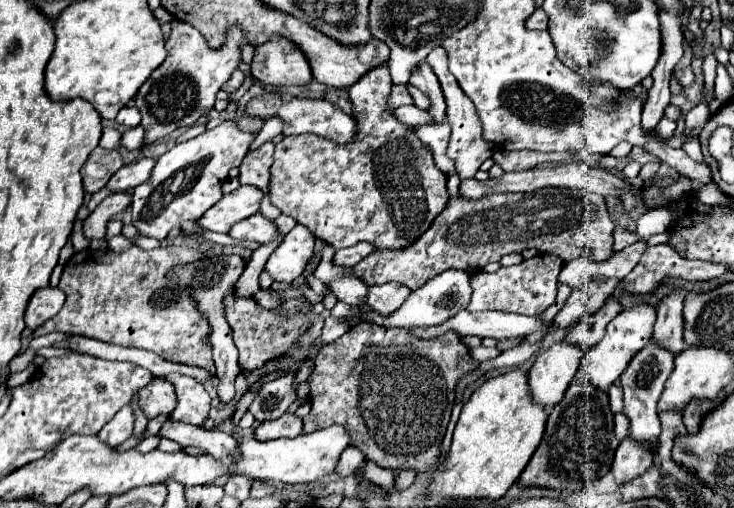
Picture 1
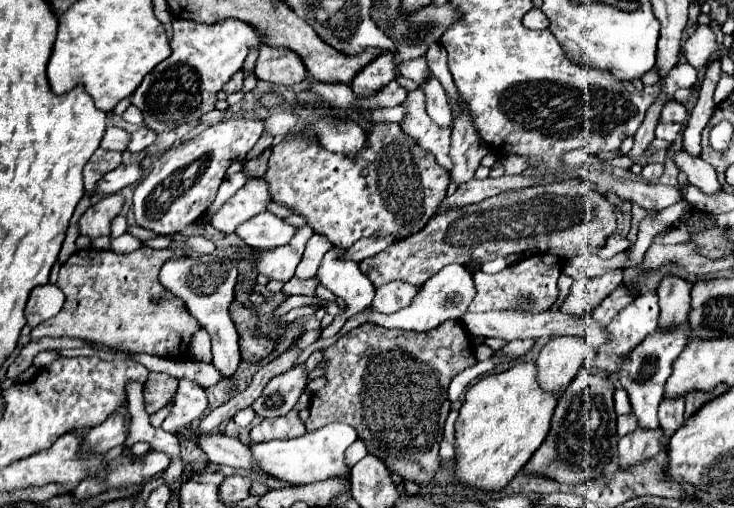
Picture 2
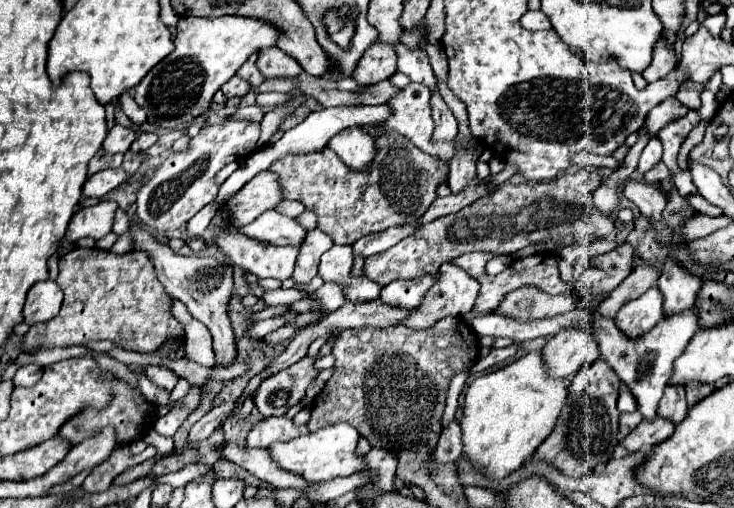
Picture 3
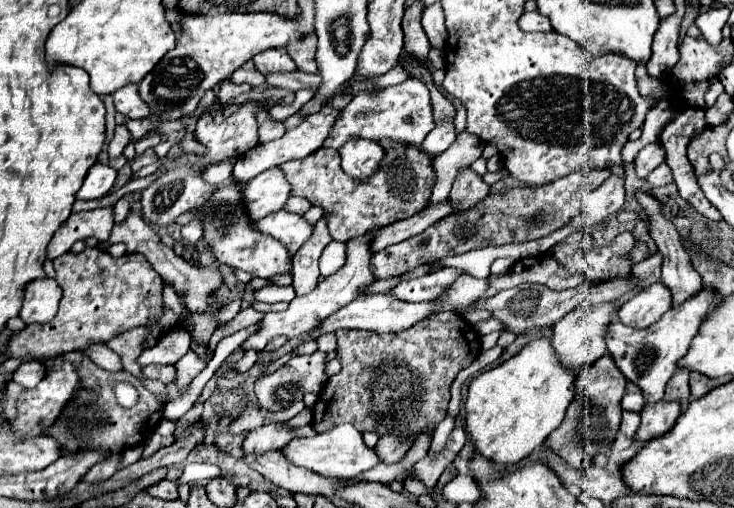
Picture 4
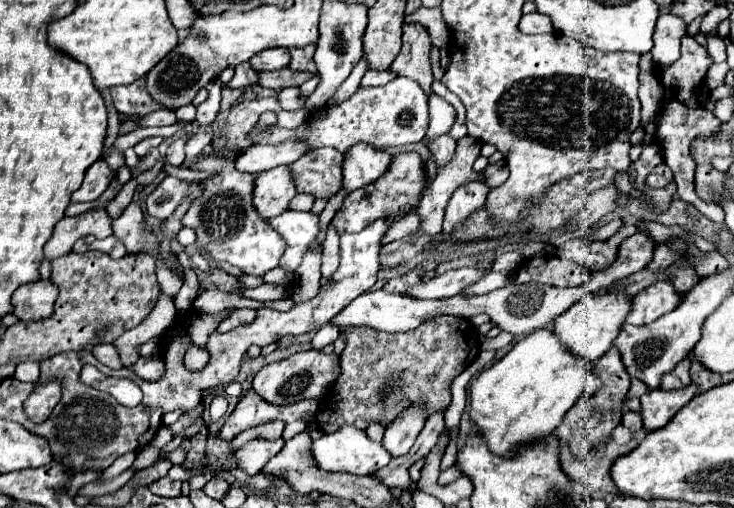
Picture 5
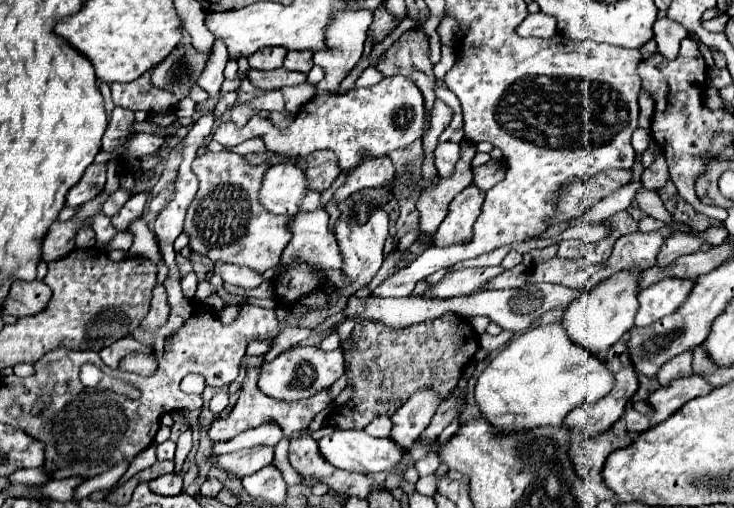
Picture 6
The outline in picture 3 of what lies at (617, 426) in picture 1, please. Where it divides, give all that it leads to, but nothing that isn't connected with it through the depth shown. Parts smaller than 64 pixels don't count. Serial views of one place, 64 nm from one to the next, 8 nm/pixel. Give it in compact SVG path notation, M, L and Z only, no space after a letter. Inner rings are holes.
M638 412L622 414L622 416L620 416L620 432L626 436L626 434L630 434L640 422L642 422L642 416L640 416Z

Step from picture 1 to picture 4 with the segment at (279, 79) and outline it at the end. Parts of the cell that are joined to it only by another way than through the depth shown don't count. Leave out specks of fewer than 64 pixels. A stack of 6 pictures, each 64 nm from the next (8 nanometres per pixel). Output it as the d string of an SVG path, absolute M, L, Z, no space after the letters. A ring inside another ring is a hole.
M284 48L264 50L262 54L256 54L252 60L254 60L256 68L262 74L270 74L270 72L294 72L296 70L294 60L286 54Z

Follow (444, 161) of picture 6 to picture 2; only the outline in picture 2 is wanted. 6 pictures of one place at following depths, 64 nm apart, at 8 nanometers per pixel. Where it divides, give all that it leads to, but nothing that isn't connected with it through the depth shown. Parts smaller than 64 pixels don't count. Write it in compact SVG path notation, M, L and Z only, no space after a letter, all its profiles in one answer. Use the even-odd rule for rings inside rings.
M430 74L422 84L422 92L426 94L426 112L438 126L452 126L452 110L448 106L442 84Z

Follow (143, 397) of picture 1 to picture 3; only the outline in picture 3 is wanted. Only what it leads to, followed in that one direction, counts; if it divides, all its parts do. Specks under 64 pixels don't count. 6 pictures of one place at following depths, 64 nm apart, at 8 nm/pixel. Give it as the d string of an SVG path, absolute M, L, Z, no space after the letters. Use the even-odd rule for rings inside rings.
M146 366L146 376L158 386L158 388L164 388L168 392L174 390L174 386L178 384L178 376L174 372L170 372L168 368L164 366Z

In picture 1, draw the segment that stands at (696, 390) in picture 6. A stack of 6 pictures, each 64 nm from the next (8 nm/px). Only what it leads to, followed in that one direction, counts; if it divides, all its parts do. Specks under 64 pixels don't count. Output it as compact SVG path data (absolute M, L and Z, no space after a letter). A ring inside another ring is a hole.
M624 438L616 450L612 474L616 478L616 484L622 486L642 476L652 464L654 464L654 454L650 454L650 450L642 450L642 446L634 446L634 442Z

